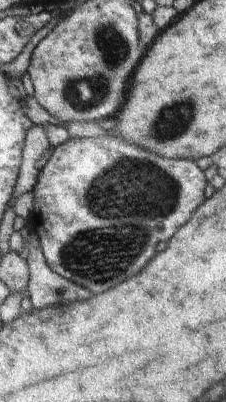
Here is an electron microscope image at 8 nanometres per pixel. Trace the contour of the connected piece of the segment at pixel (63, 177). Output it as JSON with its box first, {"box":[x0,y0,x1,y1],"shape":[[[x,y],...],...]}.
{"box":[31,133,209,294],"shape":[[[112,133],[98,137],[73,138],[56,147],[50,161],[40,173],[39,180],[35,184],[35,190],[33,192],[35,202],[31,216],[32,226],[41,237],[46,259],[52,265],[55,272],[58,272],[61,276],[68,278],[78,285],[89,288],[95,294],[103,294],[103,292],[115,288],[117,284],[123,284],[125,280],[141,274],[149,266],[149,262],[157,256],[157,246],[161,242],[169,242],[173,236],[177,236],[179,226],[183,228],[194,217],[197,210],[207,202],[208,198],[207,194],[205,194],[207,184],[209,184],[209,180],[207,180],[205,170],[201,170],[199,164],[192,158],[165,158],[155,152],[149,152],[147,148],[141,148],[139,144],[133,144],[127,138],[121,138],[121,136],[115,136]]]}

